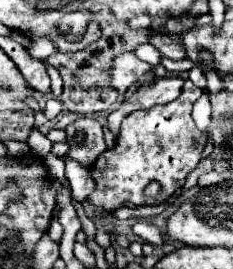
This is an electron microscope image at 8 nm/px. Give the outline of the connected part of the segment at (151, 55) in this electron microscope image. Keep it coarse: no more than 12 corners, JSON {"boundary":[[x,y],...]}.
{"boundary":[[142,45],[134,55],[152,67],[160,65],[162,53],[152,45]]}

